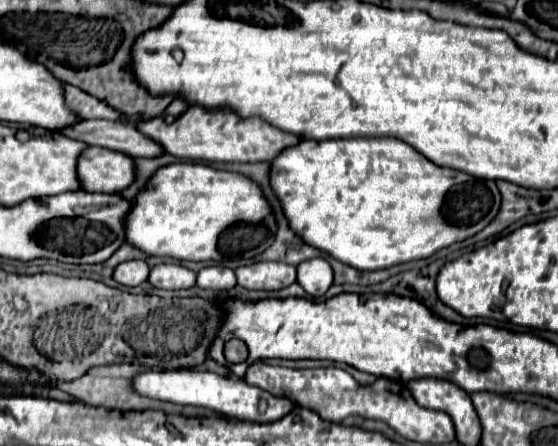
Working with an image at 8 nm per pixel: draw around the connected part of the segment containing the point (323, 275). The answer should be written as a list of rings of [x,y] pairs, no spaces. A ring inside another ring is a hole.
[[[310,258],[298,264],[298,284],[314,298],[324,296],[332,286],[332,268],[324,258]]]

